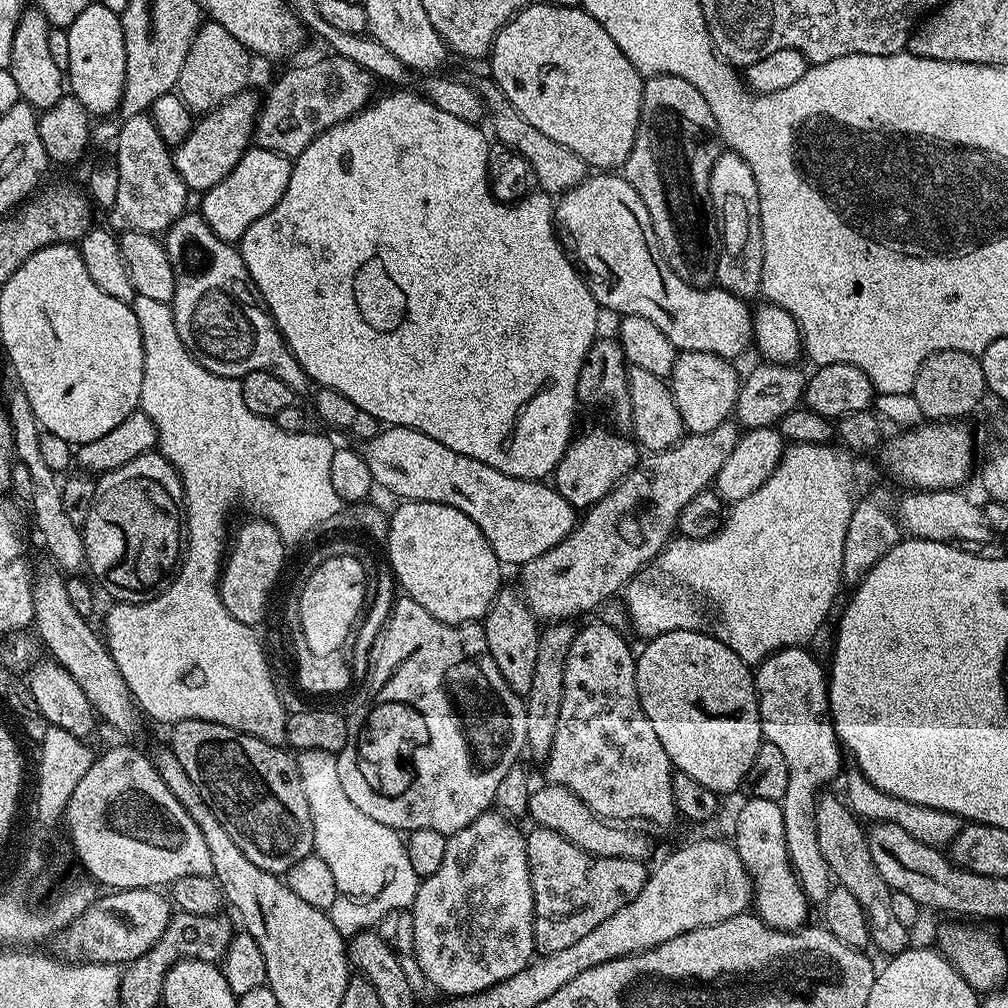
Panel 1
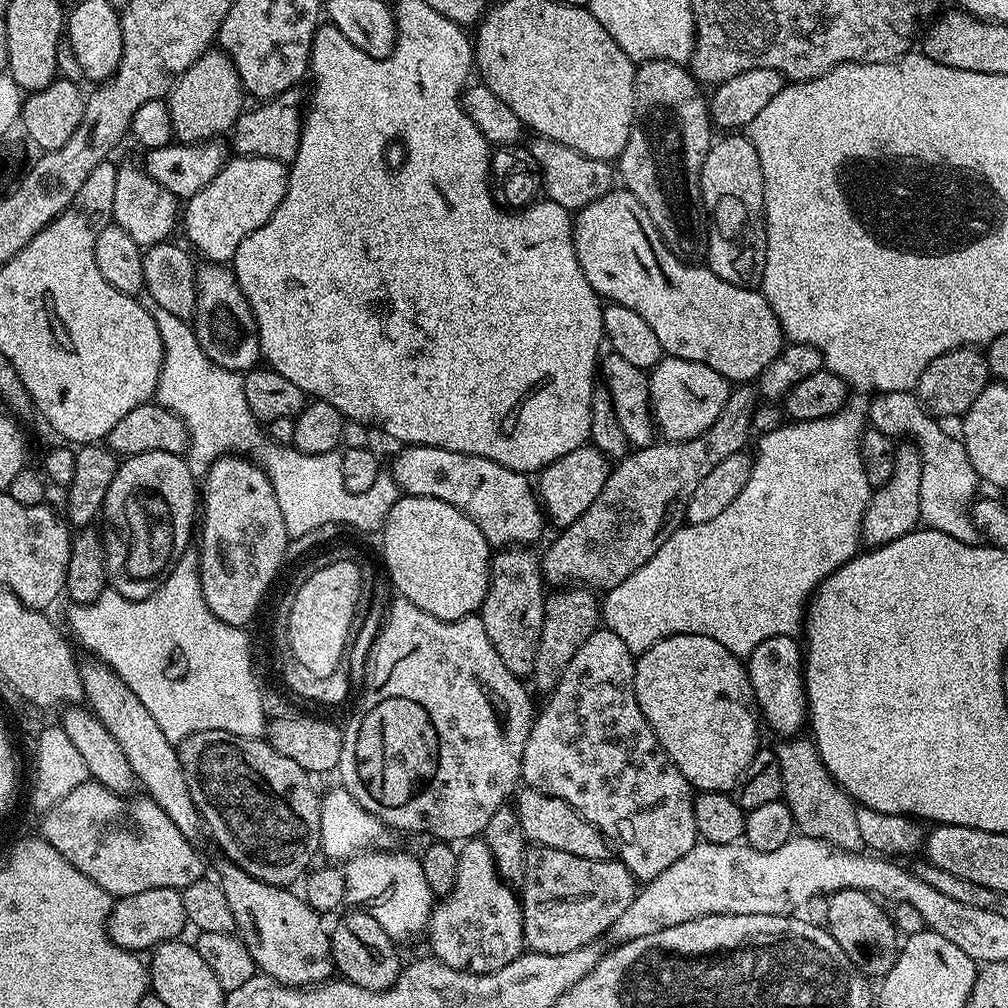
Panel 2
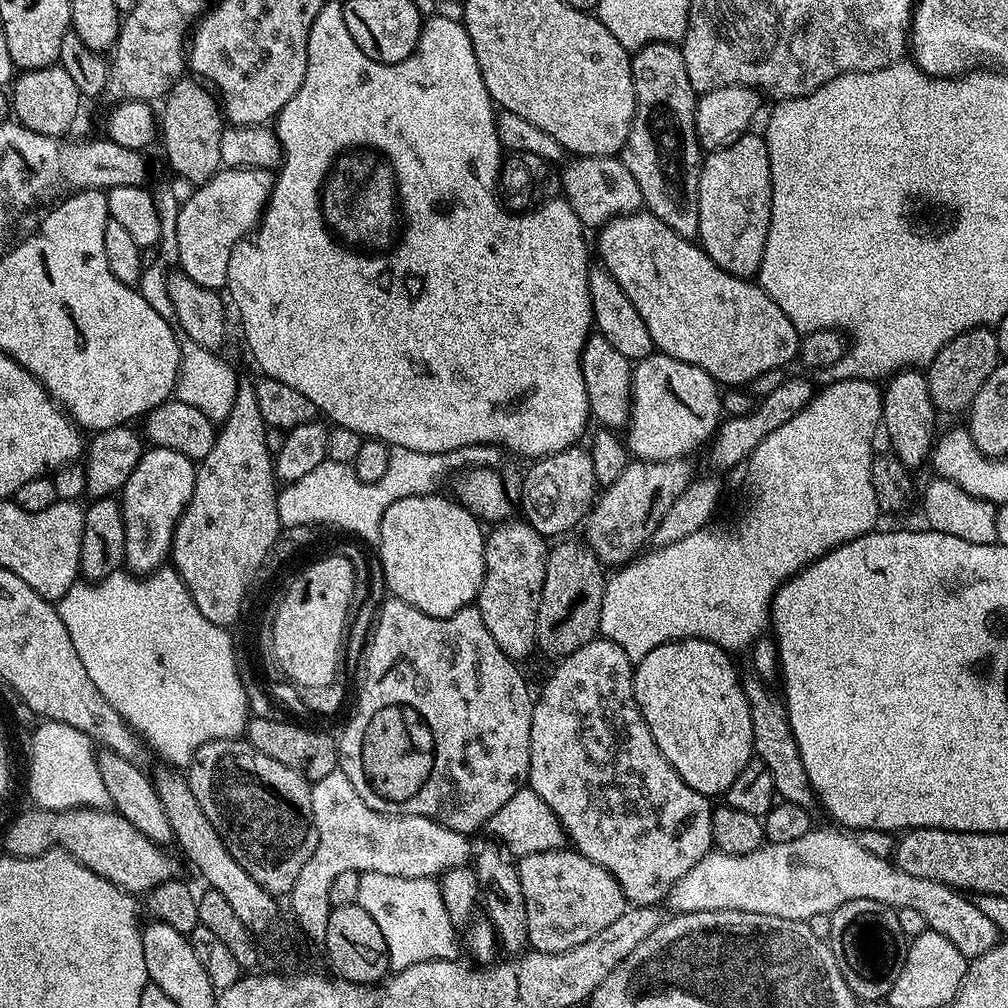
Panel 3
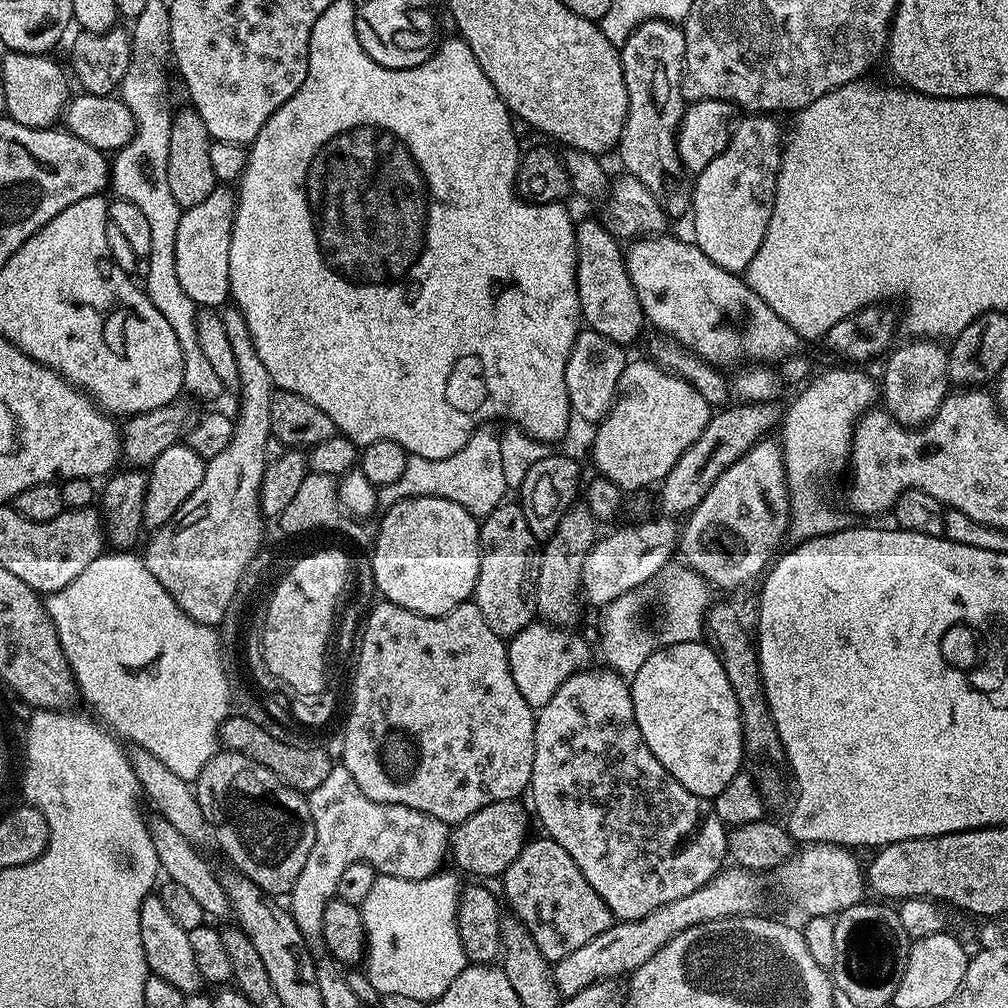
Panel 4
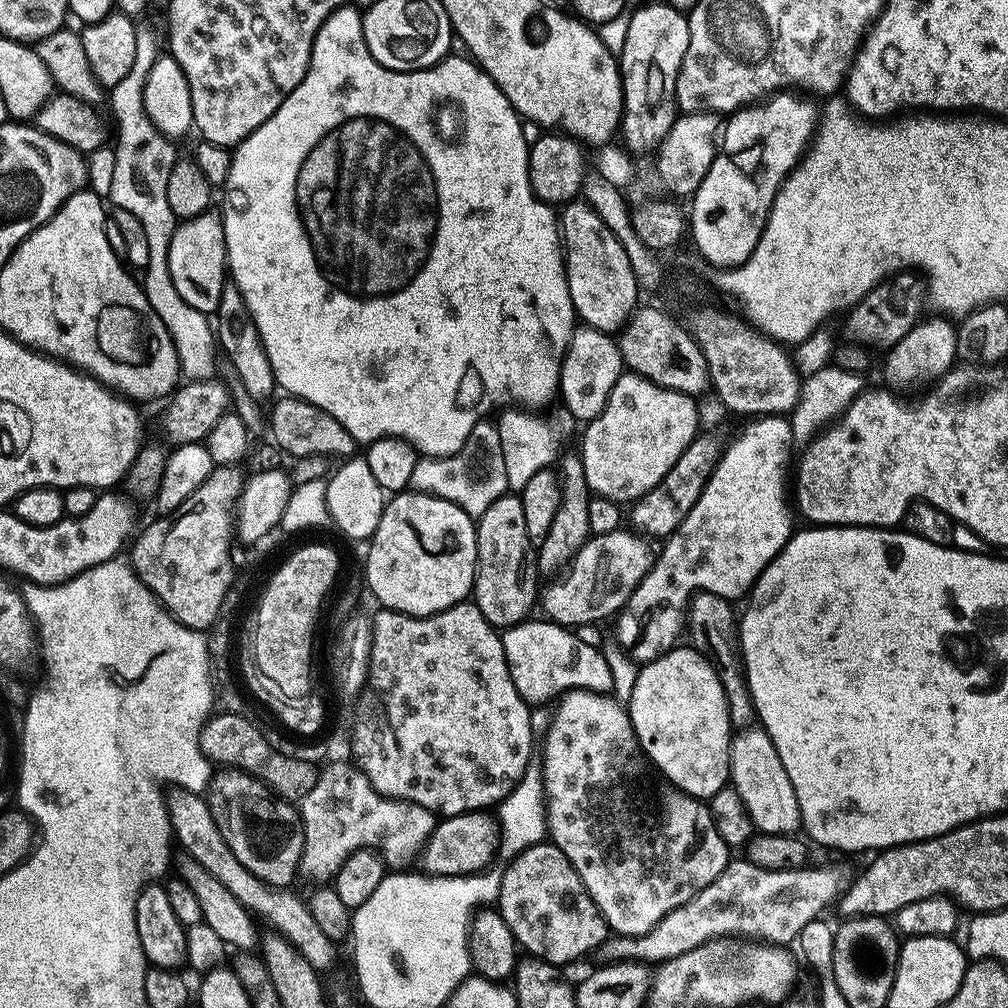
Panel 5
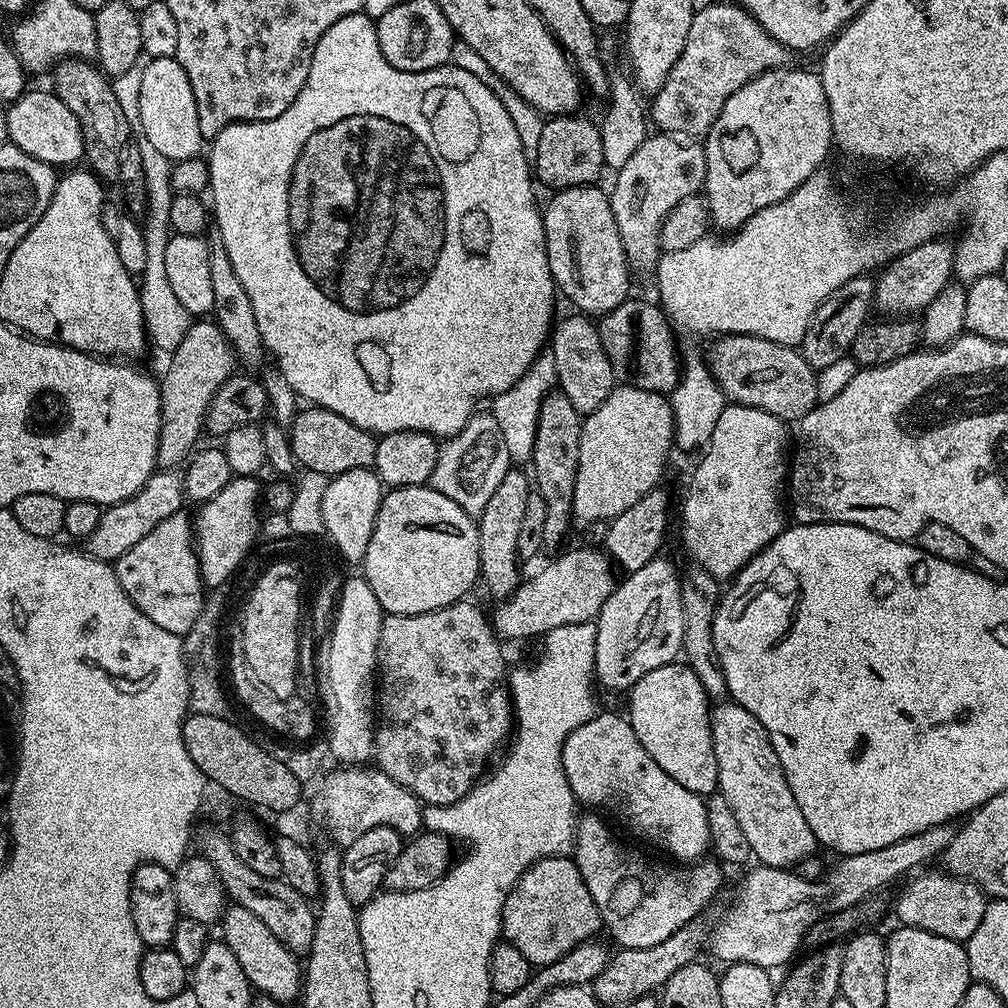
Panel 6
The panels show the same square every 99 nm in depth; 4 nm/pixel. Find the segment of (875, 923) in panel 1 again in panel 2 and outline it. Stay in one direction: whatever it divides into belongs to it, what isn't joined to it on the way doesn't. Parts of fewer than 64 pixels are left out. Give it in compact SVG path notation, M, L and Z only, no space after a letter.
M781 739L781 744L774 748L778 766L782 770L782 799L792 811L793 825L798 829L799 835L824 840L844 852L860 852L864 843L862 834L858 831L857 801L828 773L828 768L811 739L800 739Z

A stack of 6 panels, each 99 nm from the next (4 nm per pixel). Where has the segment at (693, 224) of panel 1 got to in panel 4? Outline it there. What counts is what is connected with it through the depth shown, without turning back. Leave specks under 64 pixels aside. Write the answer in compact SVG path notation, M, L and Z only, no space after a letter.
M647 20L629 34L619 53L628 95L628 117L618 145L623 171L638 178L658 198L658 206L662 206L668 217L687 217L692 206L693 185L676 149L676 135L680 133L680 119L686 107L682 94L684 29L670 20Z

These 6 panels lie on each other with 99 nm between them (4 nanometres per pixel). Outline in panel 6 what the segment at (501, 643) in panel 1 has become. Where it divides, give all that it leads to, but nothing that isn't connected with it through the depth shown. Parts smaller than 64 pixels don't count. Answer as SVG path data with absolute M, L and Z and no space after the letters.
M509 470L506 478L494 490L490 502L478 514L478 558L480 559L479 579L488 587L488 592L495 598L507 598L522 581L520 567L520 551L518 550L518 534L522 530L522 518L526 518L526 510L530 503L530 476L527 471Z

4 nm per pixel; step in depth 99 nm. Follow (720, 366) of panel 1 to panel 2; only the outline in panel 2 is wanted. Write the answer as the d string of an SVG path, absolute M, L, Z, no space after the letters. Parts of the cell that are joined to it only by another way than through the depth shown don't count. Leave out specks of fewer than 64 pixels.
M665 355L648 372L648 389L652 403L652 419L665 441L696 439L713 426L726 406L729 381L718 370L690 362L686 358Z

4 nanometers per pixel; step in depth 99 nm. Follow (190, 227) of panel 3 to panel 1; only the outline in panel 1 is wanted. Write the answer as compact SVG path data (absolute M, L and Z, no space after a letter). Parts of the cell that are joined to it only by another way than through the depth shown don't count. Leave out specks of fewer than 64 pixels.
M255 146L249 147L242 158L214 187L203 193L204 200L198 208L199 215L210 226L218 238L229 242L239 242L244 232L258 218L262 218L286 194L286 186L290 182L293 161L282 154L274 154L274 150L266 150Z

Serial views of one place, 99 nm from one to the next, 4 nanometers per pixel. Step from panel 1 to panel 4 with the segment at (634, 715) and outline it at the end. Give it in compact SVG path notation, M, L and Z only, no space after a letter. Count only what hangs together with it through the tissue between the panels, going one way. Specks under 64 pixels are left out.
M607 666L589 667L585 671L575 672L563 682L557 693L550 698L536 712L536 741L534 742L534 770L532 771L532 783L530 785L530 796L532 792L532 804L536 807L536 816L540 819L540 824L545 828L547 839L558 842L570 858L582 870L586 882L594 886L594 890L606 902L608 909L612 911L613 917L617 921L621 920L641 920L646 918L658 906L666 906L674 902L674 898L686 898L686 894L694 894L702 886L706 886L726 864L728 856L728 832L726 825L718 818L716 806L713 801L698 794L690 794L686 786L682 786L654 758L650 746L642 738L642 730L638 730L638 722L634 718L634 702L632 701L632 689L629 681L625 677L619 676L615 671Z

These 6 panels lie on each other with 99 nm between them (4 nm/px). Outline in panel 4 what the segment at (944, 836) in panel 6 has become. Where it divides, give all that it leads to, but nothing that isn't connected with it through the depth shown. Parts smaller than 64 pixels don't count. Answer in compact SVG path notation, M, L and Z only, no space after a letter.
M737 866L725 867L706 886L694 890L694 894L686 894L686 898L674 898L666 906L658 906L646 918L641 920L621 920L614 922L598 938L590 938L586 946L574 950L566 958L555 961L552 978L561 997L567 998L578 994L578 990L586 990L599 980L615 980L627 977L636 972L642 962L650 962L666 942L670 942L682 930L705 924L711 920L721 920L727 916L751 916L759 913L760 884L757 873Z

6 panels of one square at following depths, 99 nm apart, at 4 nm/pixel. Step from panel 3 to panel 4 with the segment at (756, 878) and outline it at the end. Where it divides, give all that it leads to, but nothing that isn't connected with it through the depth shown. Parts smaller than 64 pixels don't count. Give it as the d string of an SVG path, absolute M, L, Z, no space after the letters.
M810 844L801 847L778 869L780 888L792 904L797 904L805 917L835 917L842 910L861 903L866 896L866 872L849 849L838 844Z

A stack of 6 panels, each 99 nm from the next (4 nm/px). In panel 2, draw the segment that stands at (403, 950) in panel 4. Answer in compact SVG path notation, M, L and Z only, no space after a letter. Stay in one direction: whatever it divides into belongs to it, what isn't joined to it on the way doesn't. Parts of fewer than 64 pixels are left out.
M369 850L347 861L343 865L346 874L344 898L353 909L370 914L393 940L403 942L427 929L432 918L434 894L426 882L426 874L422 874L419 859L392 851Z

